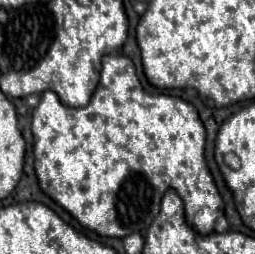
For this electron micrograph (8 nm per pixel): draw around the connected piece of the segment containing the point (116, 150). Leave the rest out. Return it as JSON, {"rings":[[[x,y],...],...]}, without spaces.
{"rings":[[[108,54],[104,58],[100,84],[90,104],[84,108],[64,106],[56,98],[56,92],[46,90],[32,116],[32,134],[36,158],[34,166],[40,188],[82,226],[98,232],[100,236],[124,238],[134,232],[144,234],[158,216],[160,196],[164,196],[168,188],[174,188],[180,194],[186,208],[186,222],[200,234],[210,234],[214,230],[214,222],[224,214],[222,196],[206,166],[206,128],[198,110],[182,98],[146,92],[136,74],[134,62],[124,54]]]}

